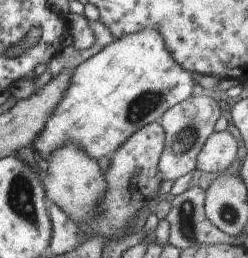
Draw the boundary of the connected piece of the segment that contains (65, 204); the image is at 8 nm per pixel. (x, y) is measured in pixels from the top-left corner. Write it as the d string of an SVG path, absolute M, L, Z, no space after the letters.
M68 141L68 145L60 145L50 153L47 166L42 185L49 202L54 203L76 225L90 221L96 215L96 203L100 203L98 197L106 193L106 181L96 161L90 159L82 149L78 149L76 143Z

